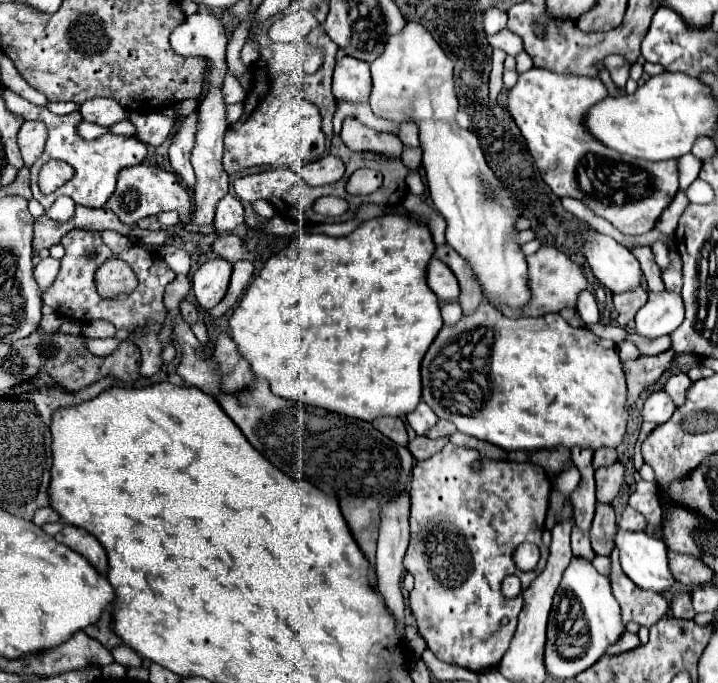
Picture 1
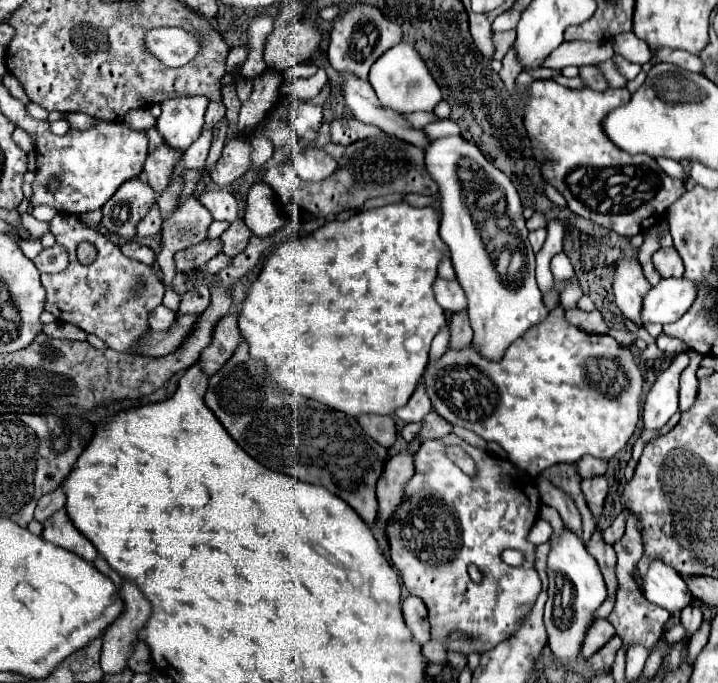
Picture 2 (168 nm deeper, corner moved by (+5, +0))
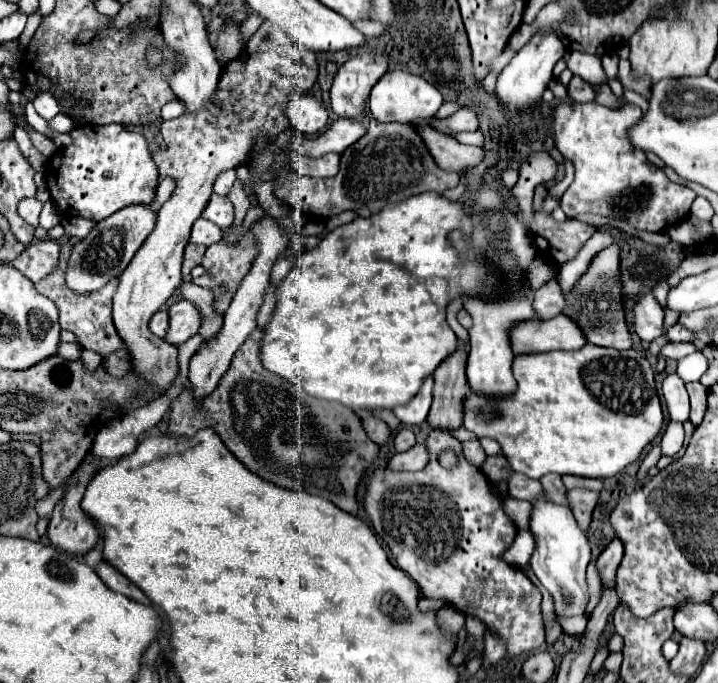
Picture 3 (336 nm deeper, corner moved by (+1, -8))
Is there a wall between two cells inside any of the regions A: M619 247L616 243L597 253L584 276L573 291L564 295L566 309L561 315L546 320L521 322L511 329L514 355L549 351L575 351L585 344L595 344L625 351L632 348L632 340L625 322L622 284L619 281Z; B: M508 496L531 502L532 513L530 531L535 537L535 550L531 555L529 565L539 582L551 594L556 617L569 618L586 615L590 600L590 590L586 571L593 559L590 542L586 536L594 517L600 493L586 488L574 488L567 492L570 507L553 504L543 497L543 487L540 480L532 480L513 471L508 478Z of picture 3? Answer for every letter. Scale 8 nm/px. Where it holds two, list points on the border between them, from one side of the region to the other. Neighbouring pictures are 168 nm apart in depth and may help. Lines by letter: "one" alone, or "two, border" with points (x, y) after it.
A: two, border (564, 312), (579, 327), (587, 342)
B: two, border (570, 507), (574, 520), (585, 533)

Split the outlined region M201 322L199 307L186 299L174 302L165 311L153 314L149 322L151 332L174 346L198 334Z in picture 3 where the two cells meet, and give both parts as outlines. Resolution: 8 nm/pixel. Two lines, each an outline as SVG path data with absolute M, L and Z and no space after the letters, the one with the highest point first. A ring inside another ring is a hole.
M186 299L174 302L166 309L169 314L170 324L168 326L165 340L174 346L183 345L183 342L198 334L201 322L199 307L194 302Z
M160 310L151 317L149 328L151 329L151 332L155 334L155 336L164 339L165 336L167 336L169 324L170 318L168 311Z

